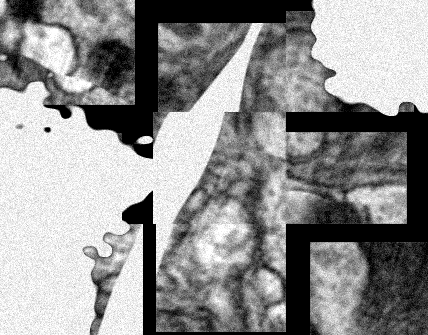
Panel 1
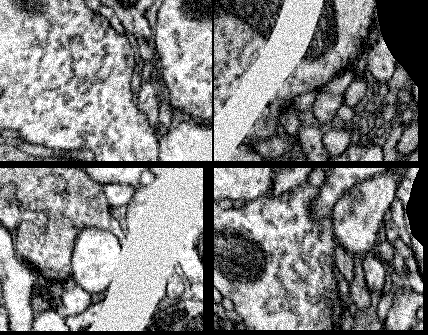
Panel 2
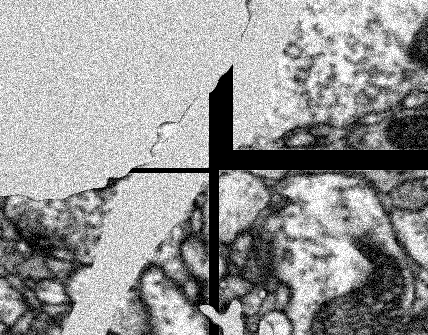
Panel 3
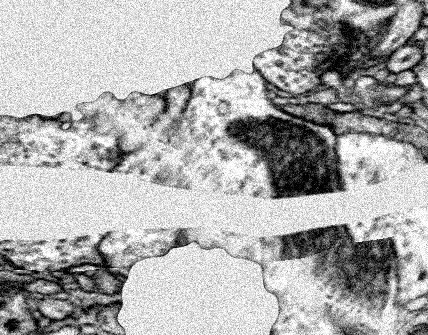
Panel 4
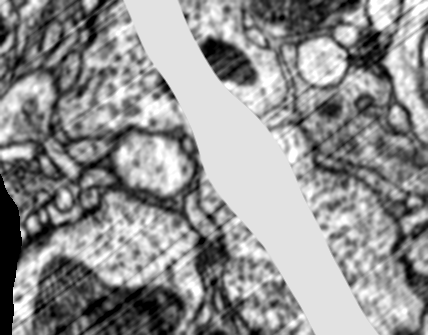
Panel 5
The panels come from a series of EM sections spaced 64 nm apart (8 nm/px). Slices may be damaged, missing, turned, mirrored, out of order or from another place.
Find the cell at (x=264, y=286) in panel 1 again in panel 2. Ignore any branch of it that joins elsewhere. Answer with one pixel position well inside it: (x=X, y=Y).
(x=290, y=119)

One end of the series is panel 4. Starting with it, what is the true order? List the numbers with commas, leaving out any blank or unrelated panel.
4, 1, 5, 2, 3

